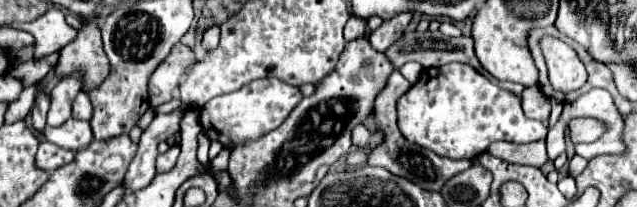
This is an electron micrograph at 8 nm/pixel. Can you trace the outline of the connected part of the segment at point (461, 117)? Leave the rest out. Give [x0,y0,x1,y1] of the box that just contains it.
[397,63,547,159]

